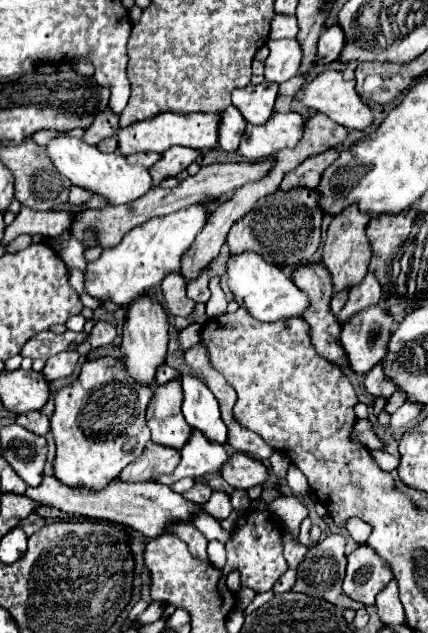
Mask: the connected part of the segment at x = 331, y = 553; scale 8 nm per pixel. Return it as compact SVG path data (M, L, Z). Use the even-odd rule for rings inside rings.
M328 535L326 539L318 541L312 549L308 549L304 561L298 565L298 579L294 583L294 587L290 591L296 593L304 593L310 597L318 597L318 599L326 599L332 605L340 607L340 609L362 609L364 605L352 601L344 591L342 591L342 579L344 579L344 571L346 571L346 553L344 553L344 537L342 535Z

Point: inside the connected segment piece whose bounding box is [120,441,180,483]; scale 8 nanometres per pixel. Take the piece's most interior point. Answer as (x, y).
(157, 460)

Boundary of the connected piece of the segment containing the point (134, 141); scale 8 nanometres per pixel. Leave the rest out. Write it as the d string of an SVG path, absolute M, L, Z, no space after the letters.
M160 113L152 119L138 121L126 129L118 131L118 147L122 155L132 155L140 151L164 153L174 145L186 145L192 149L212 149L216 147L216 125L220 123L220 113L194 113L194 115L172 115Z

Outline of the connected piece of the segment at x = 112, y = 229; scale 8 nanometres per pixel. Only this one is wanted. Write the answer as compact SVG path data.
M268 159L268 161L244 161L244 163L216 163L216 165L208 165L208 167L202 167L196 175L192 177L186 177L178 187L174 189L162 189L162 187L156 187L156 189L150 189L144 197L132 201L132 205L108 205L106 209L88 209L84 211L82 215L78 215L74 219L74 225L72 225L72 233L82 241L82 233L86 229L94 229L96 235L98 235L98 241L100 241L100 247L104 249L110 249L114 245L118 245L122 241L122 237L134 229L136 225L156 217L156 215L166 215L166 213L172 213L172 211L178 211L178 209L184 209L192 203L198 203L202 201L204 197L220 197L220 195L228 195L240 187L244 187L246 183L252 183L252 181L258 181L260 177L266 177L270 171L272 171L272 165L274 165L274 159Z

